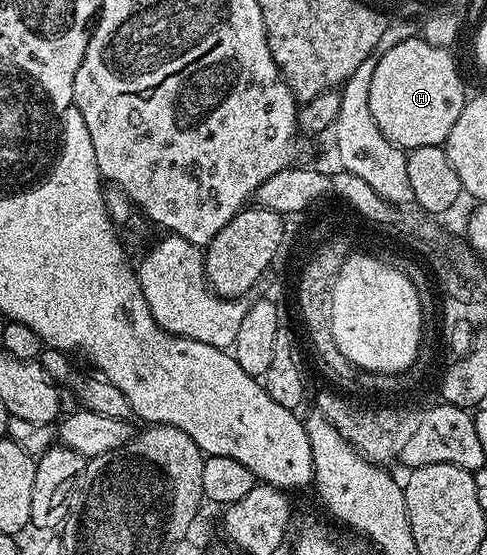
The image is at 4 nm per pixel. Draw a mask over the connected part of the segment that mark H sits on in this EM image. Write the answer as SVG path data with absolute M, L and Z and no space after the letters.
M415 36L388 48L388 52L377 55L378 63L372 72L372 88L369 89L369 108L372 118L386 134L386 139L395 146L409 152L425 146L442 146L456 116L466 107L468 93L462 78L458 75L458 66L454 63L451 51L444 46L433 46L422 36Z

